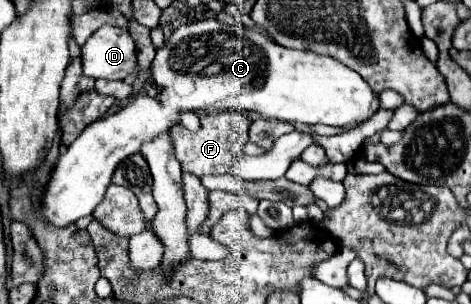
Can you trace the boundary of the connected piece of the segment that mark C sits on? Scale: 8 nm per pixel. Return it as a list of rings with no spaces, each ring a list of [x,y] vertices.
[[[218,19],[194,21],[178,27],[164,43],[164,47],[156,51],[156,57],[152,61],[152,79],[160,91],[156,97],[138,95],[130,99],[130,103],[118,113],[106,115],[104,119],[98,119],[96,123],[86,127],[80,133],[80,137],[76,137],[76,141],[66,149],[66,153],[58,157],[40,201],[40,213],[46,223],[52,223],[56,227],[68,227],[74,225],[80,217],[92,215],[96,205],[104,199],[106,187],[112,181],[116,165],[128,155],[138,153],[144,141],[150,141],[152,137],[172,129],[178,123],[180,111],[202,113],[202,111],[228,109],[228,111],[258,113],[266,119],[278,119],[288,123],[306,123],[306,125],[324,123],[324,125],[344,127],[352,123],[362,123],[380,109],[378,95],[354,69],[346,67],[344,63],[312,51],[286,49],[282,45],[268,41],[262,33],[252,31],[250,27],[246,29],[230,27],[226,23],[220,23]]]

